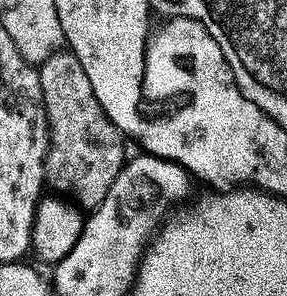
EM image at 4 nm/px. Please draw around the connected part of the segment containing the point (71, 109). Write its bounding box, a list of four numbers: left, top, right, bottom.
[39,51,127,211]

